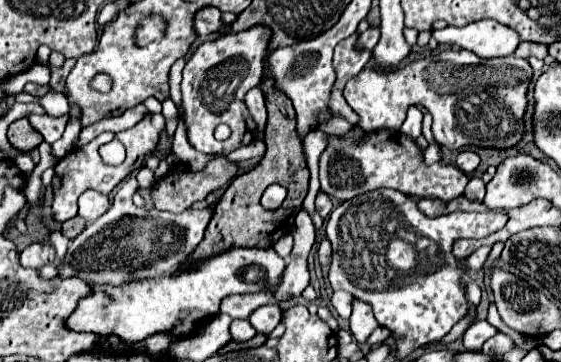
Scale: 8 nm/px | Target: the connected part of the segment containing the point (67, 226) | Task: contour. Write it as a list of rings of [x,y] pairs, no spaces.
[[[79,215],[73,217],[73,219],[67,219],[61,227],[61,233],[67,237],[67,239],[75,239],[75,235],[79,235],[79,231],[83,231],[83,227],[87,225],[87,221],[83,221]]]

